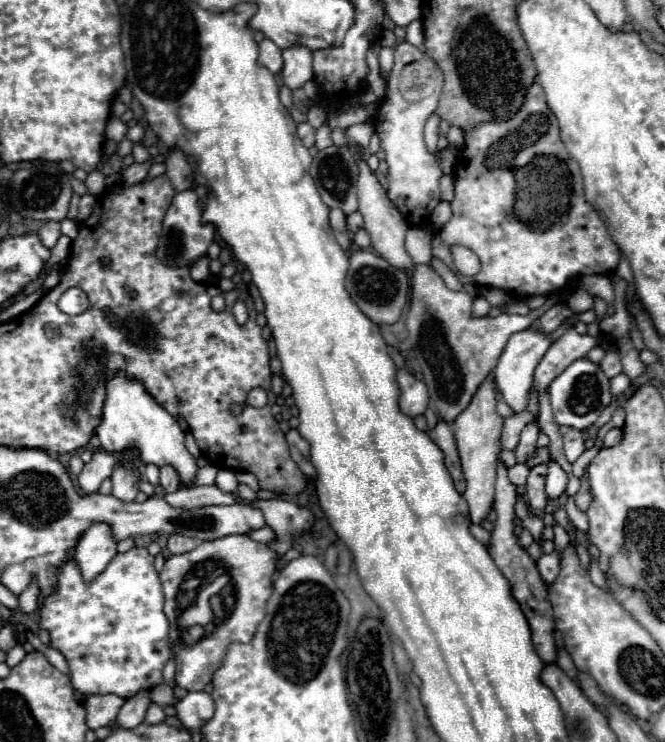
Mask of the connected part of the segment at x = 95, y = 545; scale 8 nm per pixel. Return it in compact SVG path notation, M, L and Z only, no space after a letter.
M91 523L89 529L81 535L75 561L79 563L81 575L85 581L93 581L105 565L115 557L117 553L117 541L111 535L111 527L107 523Z

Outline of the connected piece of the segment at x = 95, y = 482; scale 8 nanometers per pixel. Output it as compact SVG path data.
M95 451L91 461L85 463L77 481L79 481L81 489L89 495L89 493L95 493L99 489L103 479L111 477L113 469L115 469L115 455L107 453L107 451Z

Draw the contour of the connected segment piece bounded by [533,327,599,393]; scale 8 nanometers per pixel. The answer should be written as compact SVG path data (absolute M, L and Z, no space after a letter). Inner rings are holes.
M569 327L559 341L555 341L549 351L545 353L545 357L541 359L541 363L535 369L535 383L533 387L543 393L547 391L549 383L575 359L581 359L589 353L589 349L593 349L599 343L599 339L589 337L589 335L579 335L573 327Z

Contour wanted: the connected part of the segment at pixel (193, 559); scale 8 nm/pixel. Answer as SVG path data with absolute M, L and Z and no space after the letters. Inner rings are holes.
M233 535L233 537L223 537L221 541L205 541L199 547L195 547L189 553L181 553L181 555L173 555L165 561L165 567L161 571L161 583L163 583L163 591L165 591L165 615L169 617L171 623L171 631L169 631L169 643L175 655L175 667L177 667L177 685L187 689L187 691L203 691L207 683L211 683L213 673L219 669L223 657L225 657L225 649L231 643L249 643L257 631L257 625L265 619L265 607L267 601L273 593L273 573L277 569L277 553L265 545L265 543L257 543L253 539L249 539L249 535ZM199 561L223 561L229 569L231 569L231 579L235 583L237 589L237 601L233 607L233 613L219 623L213 633L199 637L195 643L187 643L181 637L179 625L177 625L177 593L179 587L185 579L185 575L199 563Z

